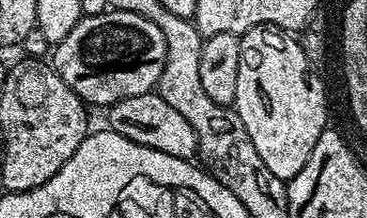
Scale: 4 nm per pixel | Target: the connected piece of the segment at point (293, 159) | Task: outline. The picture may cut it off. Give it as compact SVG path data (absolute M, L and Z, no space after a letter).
M256 26L240 35L240 40L239 76L235 83L233 106L239 120L243 120L243 128L247 128L247 136L251 136L251 144L255 144L255 152L259 152L268 170L283 180L294 178L303 164L307 164L307 156L311 156L319 136L327 128L325 84L313 69L313 63L307 60L300 41L292 33L272 26Z

